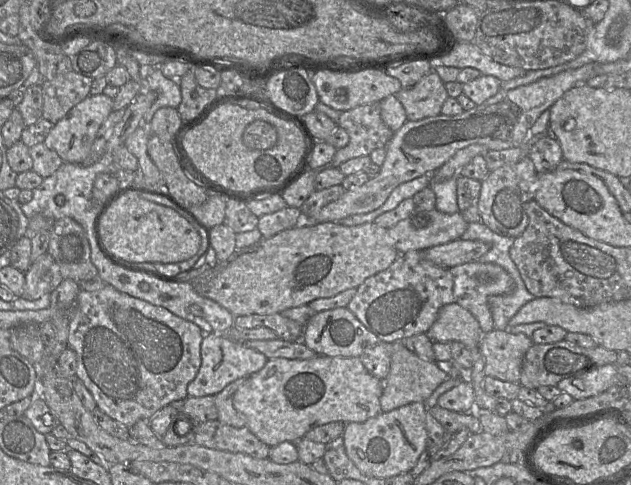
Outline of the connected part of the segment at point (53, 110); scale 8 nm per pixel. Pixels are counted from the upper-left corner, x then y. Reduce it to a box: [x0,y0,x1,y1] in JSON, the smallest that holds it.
[42,70,93,124]

